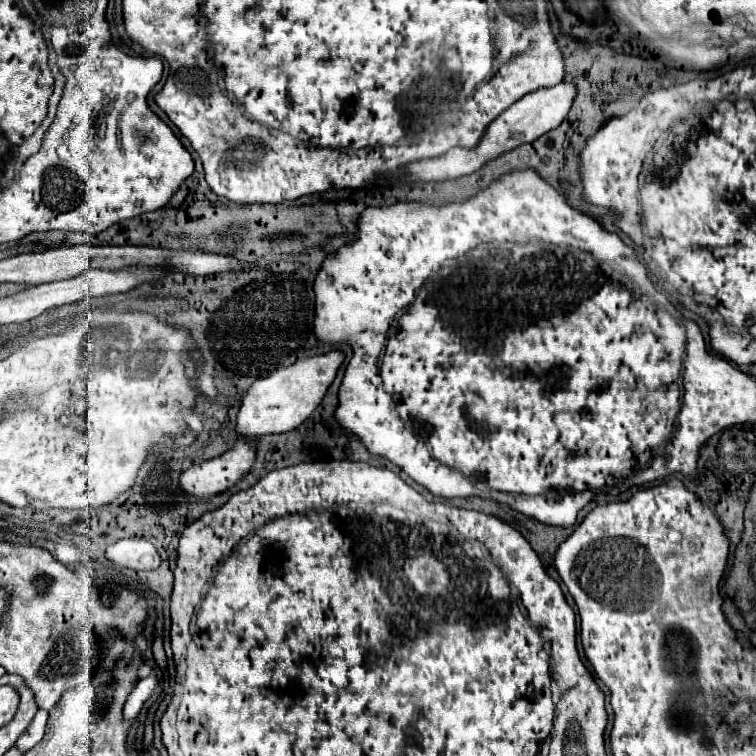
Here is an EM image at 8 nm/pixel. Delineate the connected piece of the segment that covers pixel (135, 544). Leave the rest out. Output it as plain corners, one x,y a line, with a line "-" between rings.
123,538
107,548
107,558
113,564
133,570
155,570
161,564
157,548
145,538

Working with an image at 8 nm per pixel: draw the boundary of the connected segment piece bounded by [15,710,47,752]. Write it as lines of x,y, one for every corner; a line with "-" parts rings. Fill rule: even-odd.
39,710
39,712
35,714
31,726
25,730
25,734
17,740
15,746
17,746
21,752
31,750
37,742
41,742
43,734
45,734
45,724
47,724
47,712
45,712
45,710

